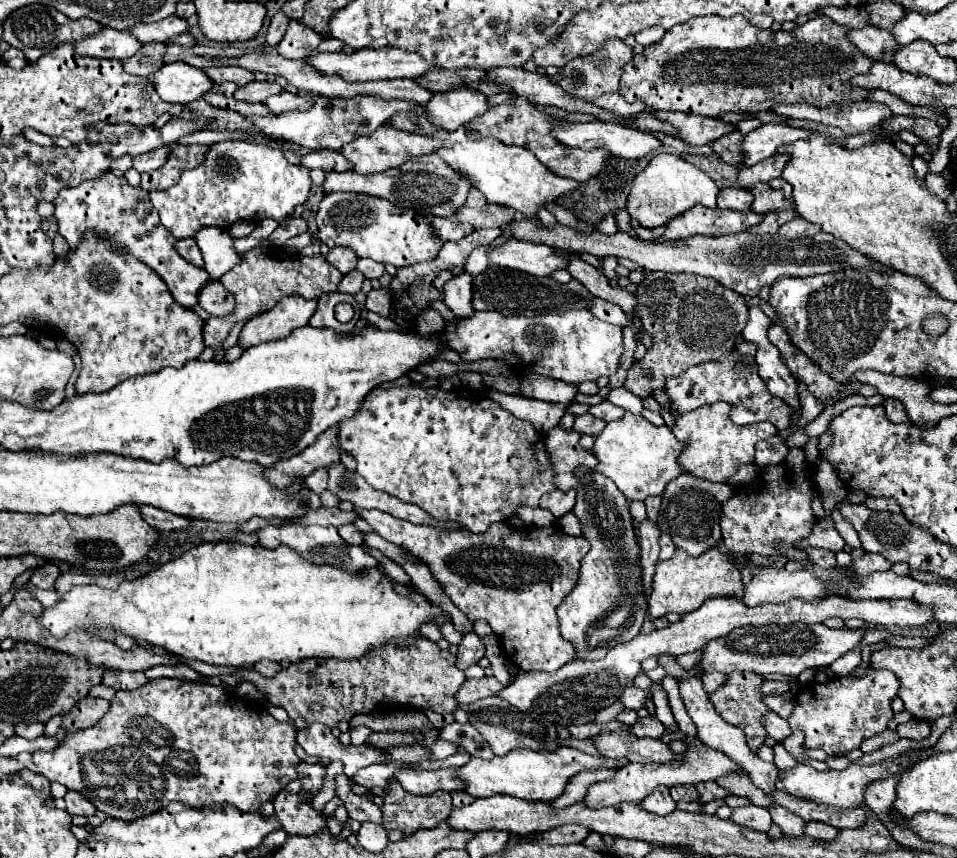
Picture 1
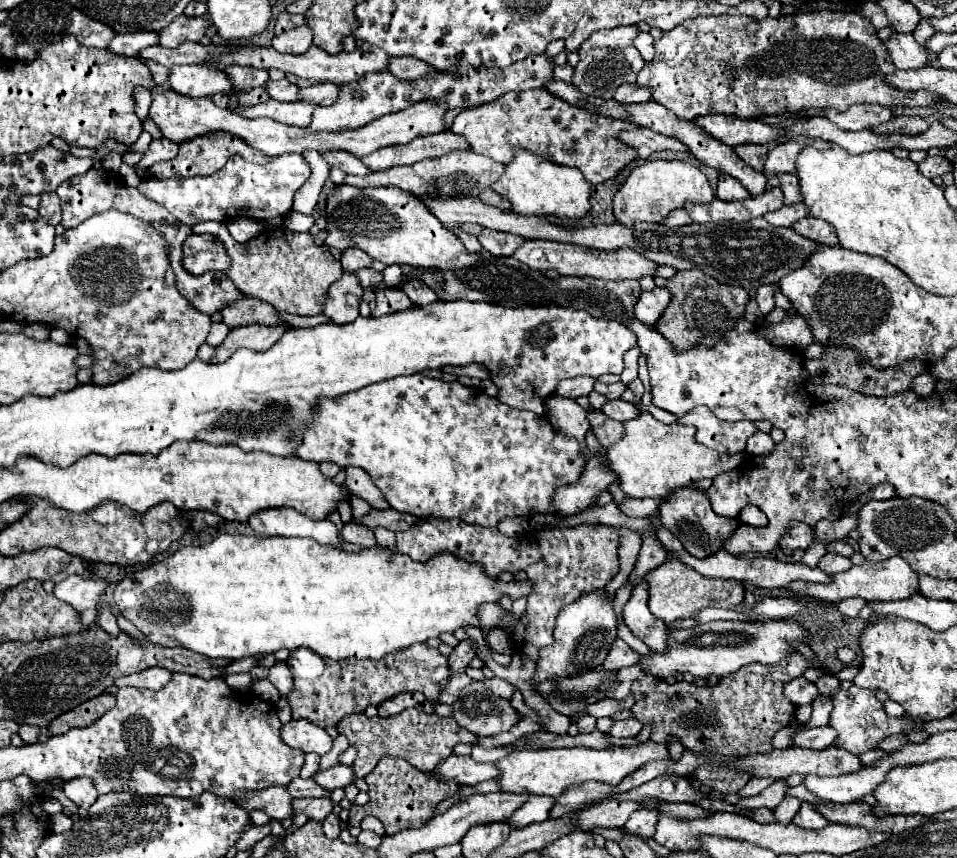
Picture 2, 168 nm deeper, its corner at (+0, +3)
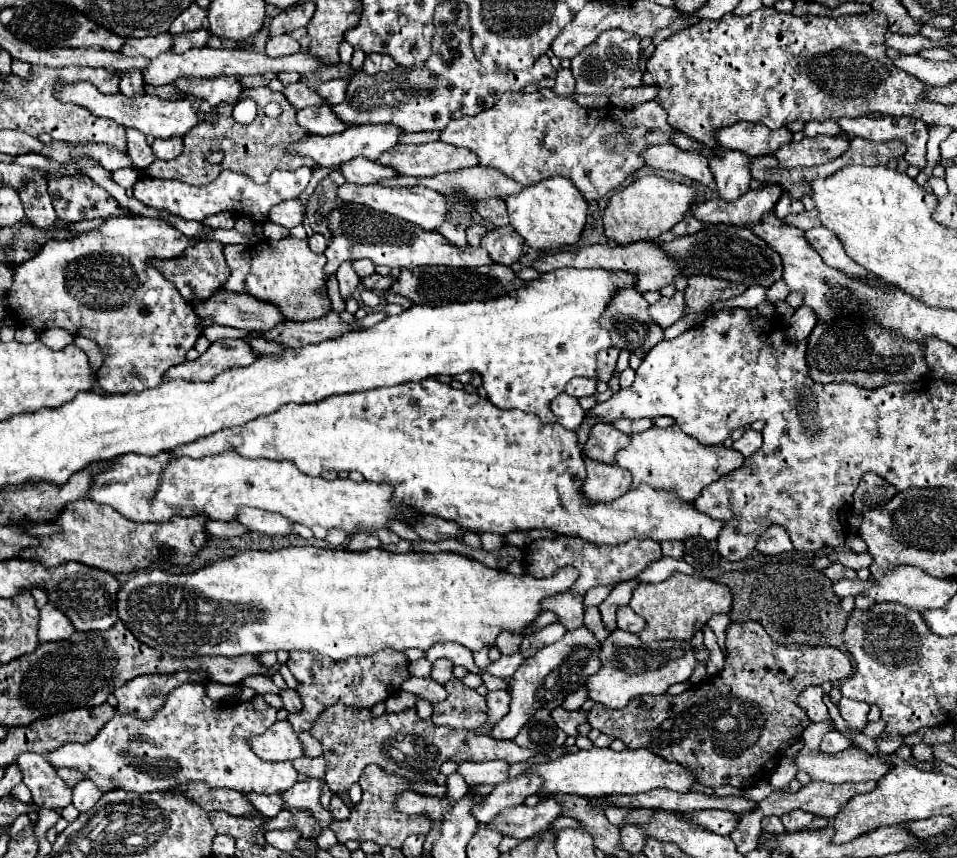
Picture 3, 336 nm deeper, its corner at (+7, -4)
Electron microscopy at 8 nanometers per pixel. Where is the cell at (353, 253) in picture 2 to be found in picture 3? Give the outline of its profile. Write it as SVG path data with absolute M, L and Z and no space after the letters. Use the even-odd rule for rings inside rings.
M358 259L358 261L354 261L354 263L352 263L352 267L354 267L354 271L356 271L356 275L358 275L360 279L362 279L362 277L372 275L372 273L374 273L374 269L376 269L376 267L372 267L370 259Z

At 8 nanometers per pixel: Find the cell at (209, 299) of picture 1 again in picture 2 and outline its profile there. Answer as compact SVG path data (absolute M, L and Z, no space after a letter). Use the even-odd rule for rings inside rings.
M245 298L239 300L227 308L223 308L223 322L229 328L237 326L249 326L249 324L261 324L261 326L283 326L291 328L287 322L283 322L277 314L277 310L271 304L265 304L261 300Z

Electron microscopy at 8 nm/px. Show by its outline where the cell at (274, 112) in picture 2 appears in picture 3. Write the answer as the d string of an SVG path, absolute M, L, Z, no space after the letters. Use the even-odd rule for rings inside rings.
M326 105L298 109L296 111L296 123L308 135L334 135L338 131L348 129L348 127L342 127L342 123L338 123L338 119L334 119L332 109Z

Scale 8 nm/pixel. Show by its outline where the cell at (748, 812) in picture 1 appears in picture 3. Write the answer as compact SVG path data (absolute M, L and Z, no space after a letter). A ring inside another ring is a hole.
M780 817L764 819L764 821L762 821L762 829L764 829L764 831L768 831L768 833L774 833L774 835L778 835L778 833L786 831L786 829L784 829L784 825L782 825L782 821L780 821Z

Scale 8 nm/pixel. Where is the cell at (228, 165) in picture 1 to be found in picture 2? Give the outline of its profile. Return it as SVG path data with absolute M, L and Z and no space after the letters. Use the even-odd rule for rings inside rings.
M301 154L277 156L265 166L245 162L241 156L231 156L227 164L211 176L169 180L143 178L139 184L139 192L157 204L163 204L179 222L191 228L205 220L225 222L225 218L235 216L269 220L277 216L287 216L293 206L293 194L305 184L309 174L309 164Z

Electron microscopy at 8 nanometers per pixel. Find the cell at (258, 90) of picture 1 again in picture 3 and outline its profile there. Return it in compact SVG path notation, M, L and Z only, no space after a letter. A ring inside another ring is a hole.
M302 81L286 85L282 93L288 99L288 103L296 109L304 109L304 107L310 107L310 105L322 105L318 95L314 91L310 91Z

